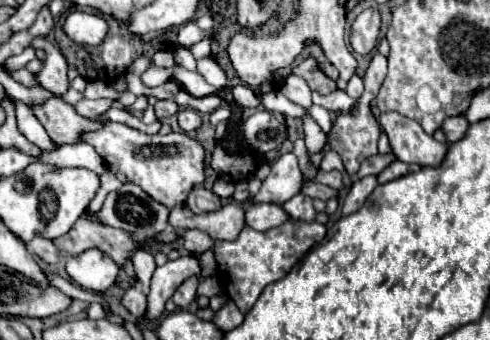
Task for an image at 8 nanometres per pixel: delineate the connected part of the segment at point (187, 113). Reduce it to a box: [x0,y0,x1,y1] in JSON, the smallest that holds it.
[179,108,201,132]

